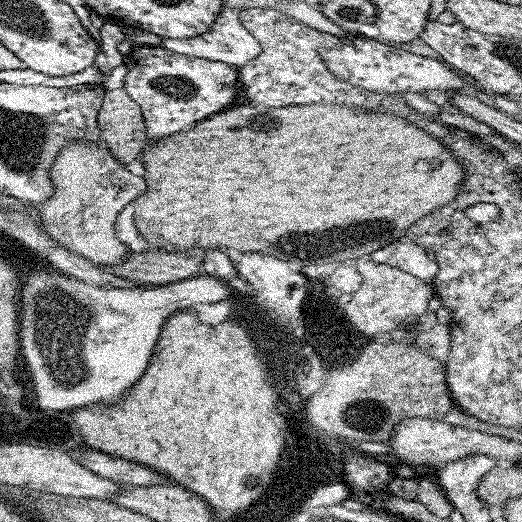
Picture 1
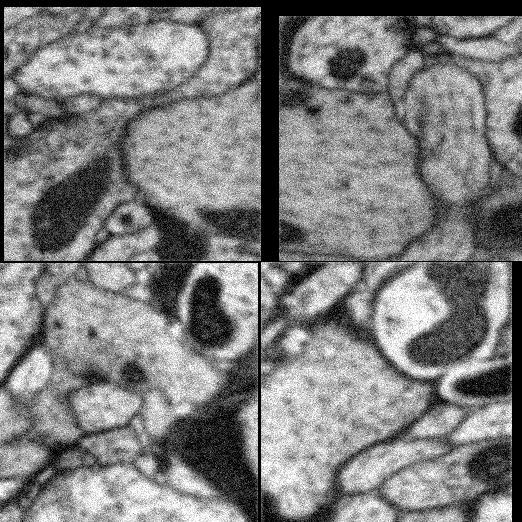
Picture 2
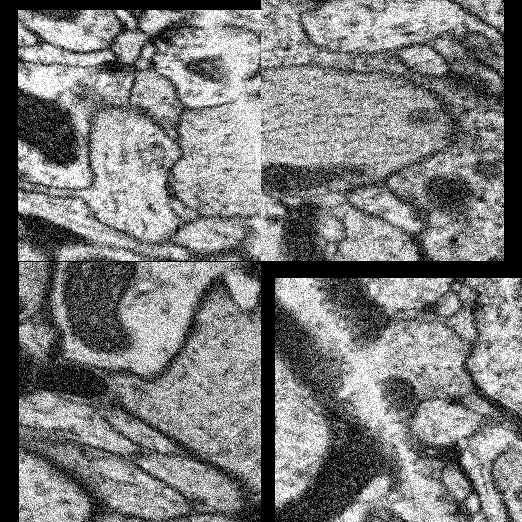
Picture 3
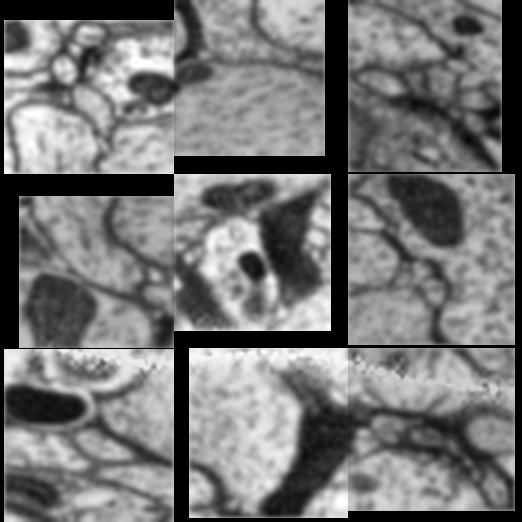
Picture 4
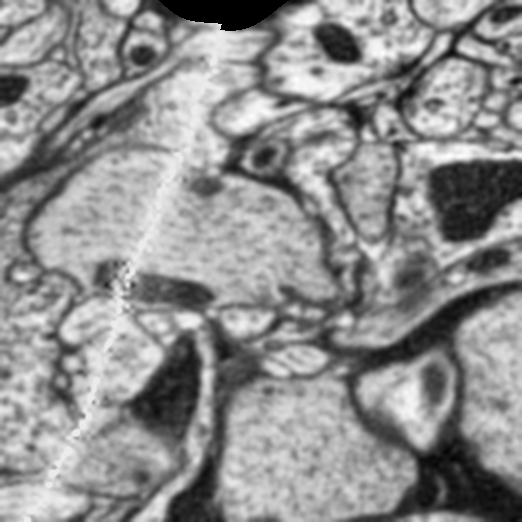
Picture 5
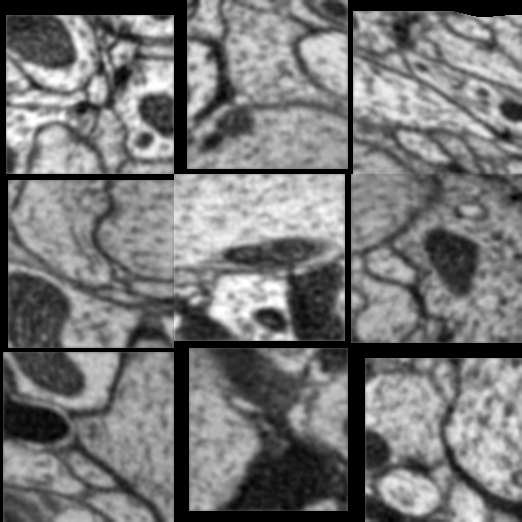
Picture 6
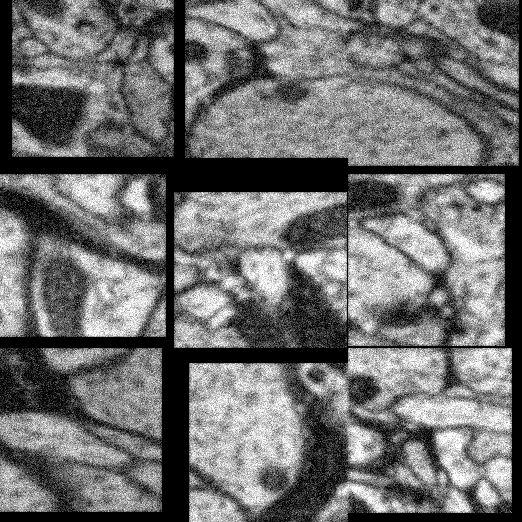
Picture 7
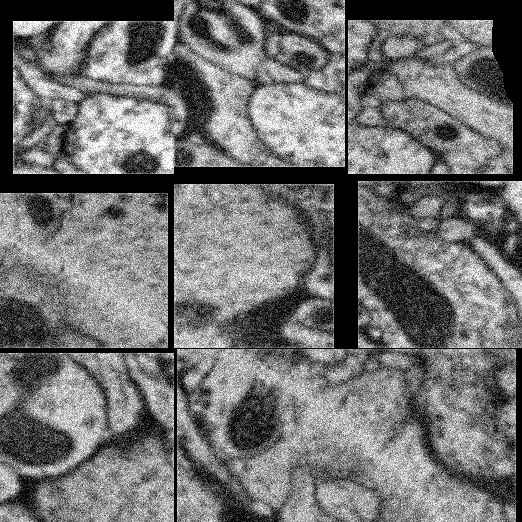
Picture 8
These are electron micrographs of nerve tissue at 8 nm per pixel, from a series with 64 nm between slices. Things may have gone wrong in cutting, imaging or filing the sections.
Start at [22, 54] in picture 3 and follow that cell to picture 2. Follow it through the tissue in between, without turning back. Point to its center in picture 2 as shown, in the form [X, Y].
[487, 48]

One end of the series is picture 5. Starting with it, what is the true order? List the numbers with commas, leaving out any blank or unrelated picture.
5, 7, 1, 3, 6, 4, 2, 8

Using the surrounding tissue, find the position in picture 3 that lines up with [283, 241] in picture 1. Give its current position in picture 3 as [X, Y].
[267, 170]

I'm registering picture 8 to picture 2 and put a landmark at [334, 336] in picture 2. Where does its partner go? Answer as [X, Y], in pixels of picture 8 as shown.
[143, 435]

